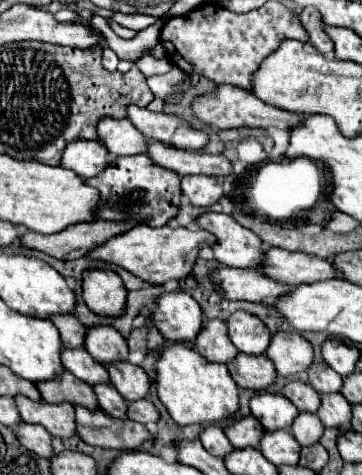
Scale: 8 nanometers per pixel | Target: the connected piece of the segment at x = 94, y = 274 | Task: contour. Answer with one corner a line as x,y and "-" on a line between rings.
84,270
82,290
82,298
94,314
116,318
126,308
128,290
112,270

